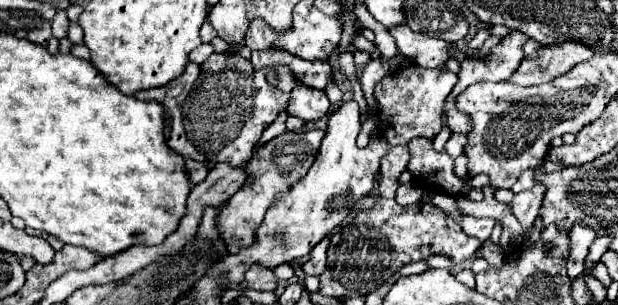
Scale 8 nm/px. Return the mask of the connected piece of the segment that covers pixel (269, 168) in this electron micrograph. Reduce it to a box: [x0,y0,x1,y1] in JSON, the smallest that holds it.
[219,130,325,252]

